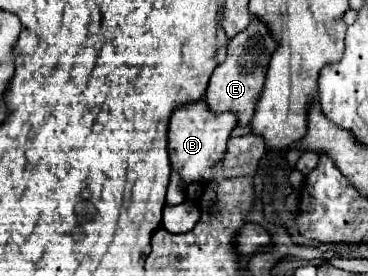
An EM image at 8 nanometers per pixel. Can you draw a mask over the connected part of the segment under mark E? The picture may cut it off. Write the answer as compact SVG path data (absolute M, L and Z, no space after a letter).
M253 16L251 26L247 26L241 34L237 34L229 46L227 46L227 58L223 64L219 64L209 80L205 100L209 102L209 108L215 112L233 110L237 114L239 124L249 124L255 112L255 106L261 98L265 74L269 60L277 48L277 42L265 22L261 22L257 16Z

